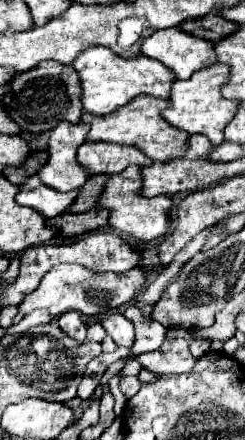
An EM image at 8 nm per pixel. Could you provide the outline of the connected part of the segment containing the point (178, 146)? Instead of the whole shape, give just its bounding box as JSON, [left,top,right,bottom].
[81,95,187,161]

